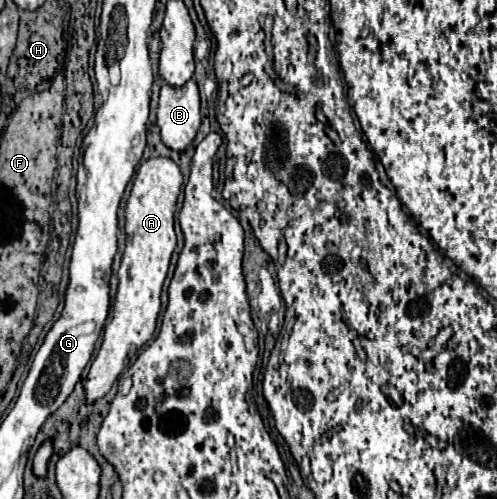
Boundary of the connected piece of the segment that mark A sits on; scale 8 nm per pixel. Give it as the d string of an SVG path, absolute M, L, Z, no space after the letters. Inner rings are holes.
M154 157L144 161L134 177L132 193L126 201L126 249L118 271L120 285L114 301L112 321L104 327L102 347L92 361L84 383L86 405L96 403L112 389L118 375L130 363L130 357L154 335L160 313L160 293L168 273L172 251L176 247L174 213L180 189L182 173L178 165L166 157Z

